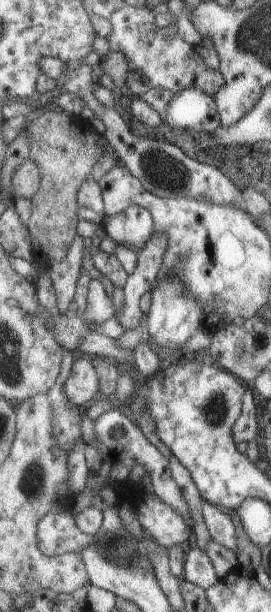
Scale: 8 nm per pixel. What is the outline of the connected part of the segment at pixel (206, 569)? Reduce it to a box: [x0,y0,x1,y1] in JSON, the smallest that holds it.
[184,547,222,590]

